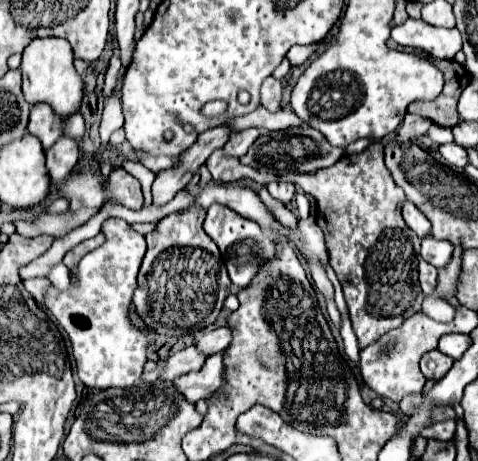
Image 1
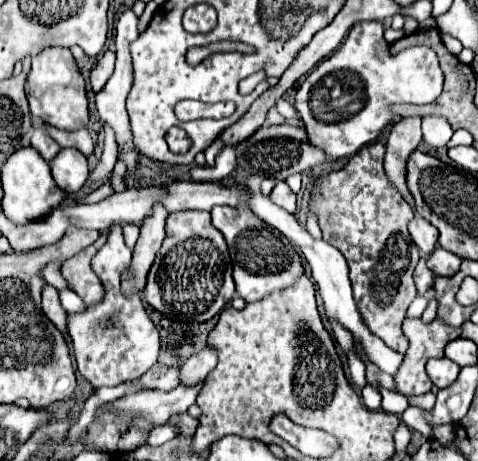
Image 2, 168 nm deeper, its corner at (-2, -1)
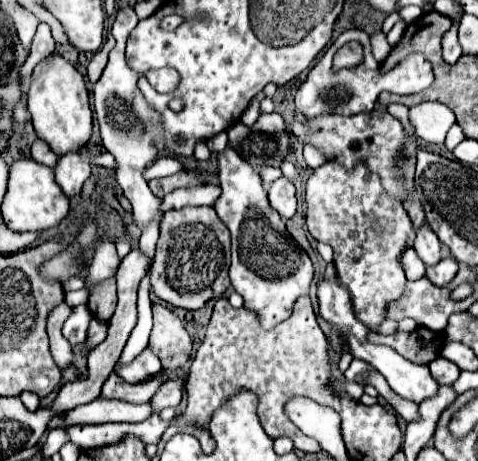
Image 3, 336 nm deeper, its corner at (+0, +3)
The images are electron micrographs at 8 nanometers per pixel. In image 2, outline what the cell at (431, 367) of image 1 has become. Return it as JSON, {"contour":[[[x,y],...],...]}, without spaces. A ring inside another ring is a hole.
{"contour":[[[442,357],[442,359],[428,359],[426,371],[428,371],[428,377],[432,379],[432,383],[442,389],[456,381],[460,367],[454,361]]]}

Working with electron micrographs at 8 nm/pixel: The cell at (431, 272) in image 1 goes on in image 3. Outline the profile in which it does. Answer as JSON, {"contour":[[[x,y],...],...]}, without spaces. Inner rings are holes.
{"contour":[[[408,247],[402,253],[402,267],[406,271],[406,277],[412,279],[412,281],[424,277],[424,273],[426,273],[426,265],[420,261],[420,257],[416,255],[416,251],[412,247]]]}

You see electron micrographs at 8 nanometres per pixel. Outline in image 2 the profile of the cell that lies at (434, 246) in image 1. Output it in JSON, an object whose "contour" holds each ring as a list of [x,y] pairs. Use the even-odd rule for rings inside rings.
{"contour":[[[436,247],[430,255],[428,255],[428,267],[434,271],[434,275],[444,275],[450,277],[458,271],[460,267],[458,255],[450,255],[450,251],[444,251],[442,247]]]}

